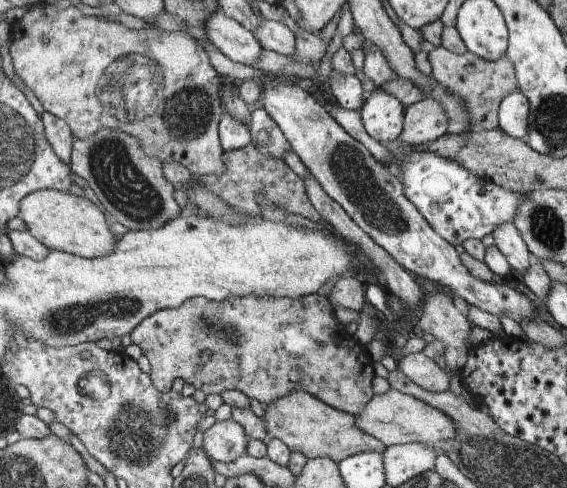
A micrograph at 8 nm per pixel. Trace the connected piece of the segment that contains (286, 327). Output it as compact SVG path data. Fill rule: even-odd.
M317 293L302 296L298 299L281 298L274 296L254 296L248 297L229 297L220 302L212 302L206 298L196 297L182 304L180 308L164 309L151 315L143 323L138 324L137 328L131 333L132 344L137 345L150 364L152 370L149 376L152 378L153 385L162 392L168 393L172 391L173 384L177 378L182 378L186 383L191 384L196 389L203 389L206 394L220 394L224 390L238 389L246 394L250 399L256 399L260 403L270 404L274 400L284 398L286 394L296 391L308 392L311 396L328 404L331 408L352 414L354 417L362 412L362 408L366 406L373 398L372 380L375 377L373 372L373 360L370 358L367 350L362 350L362 346L352 340L350 336L342 334L342 326L338 324L338 320L332 314L332 306L326 297L319 296ZM210 350L210 358L206 363L202 363L202 352Z

